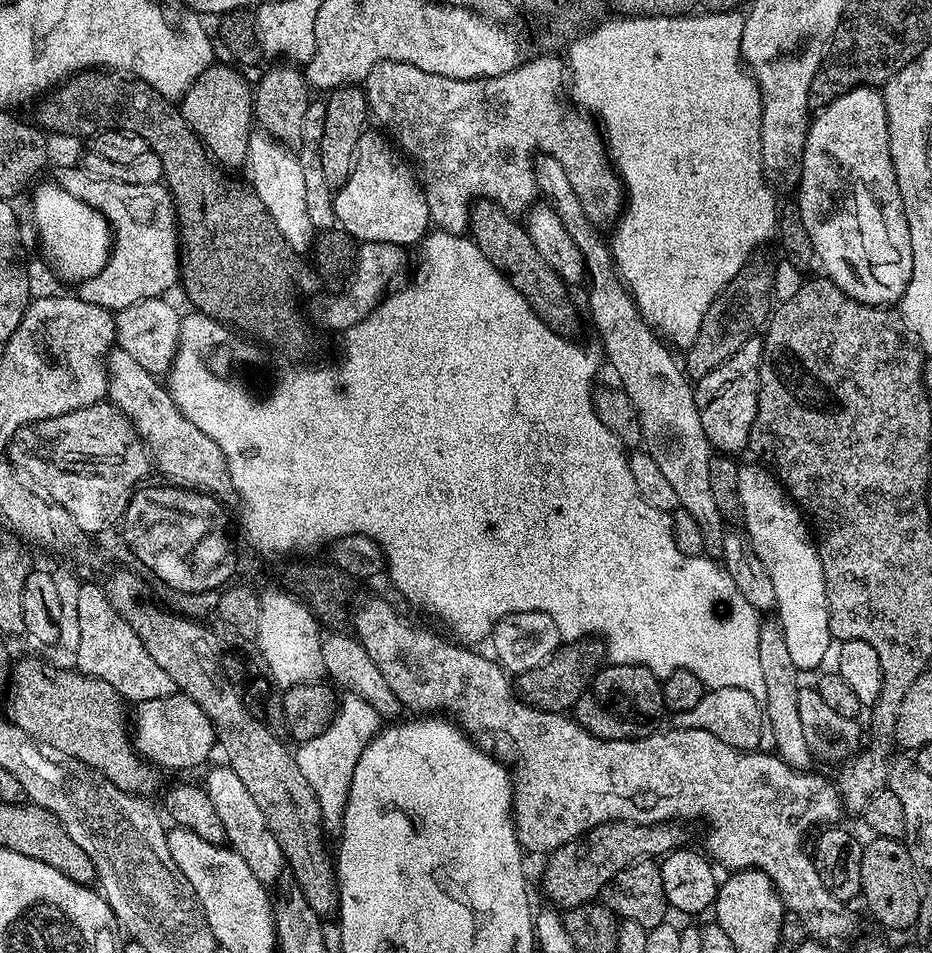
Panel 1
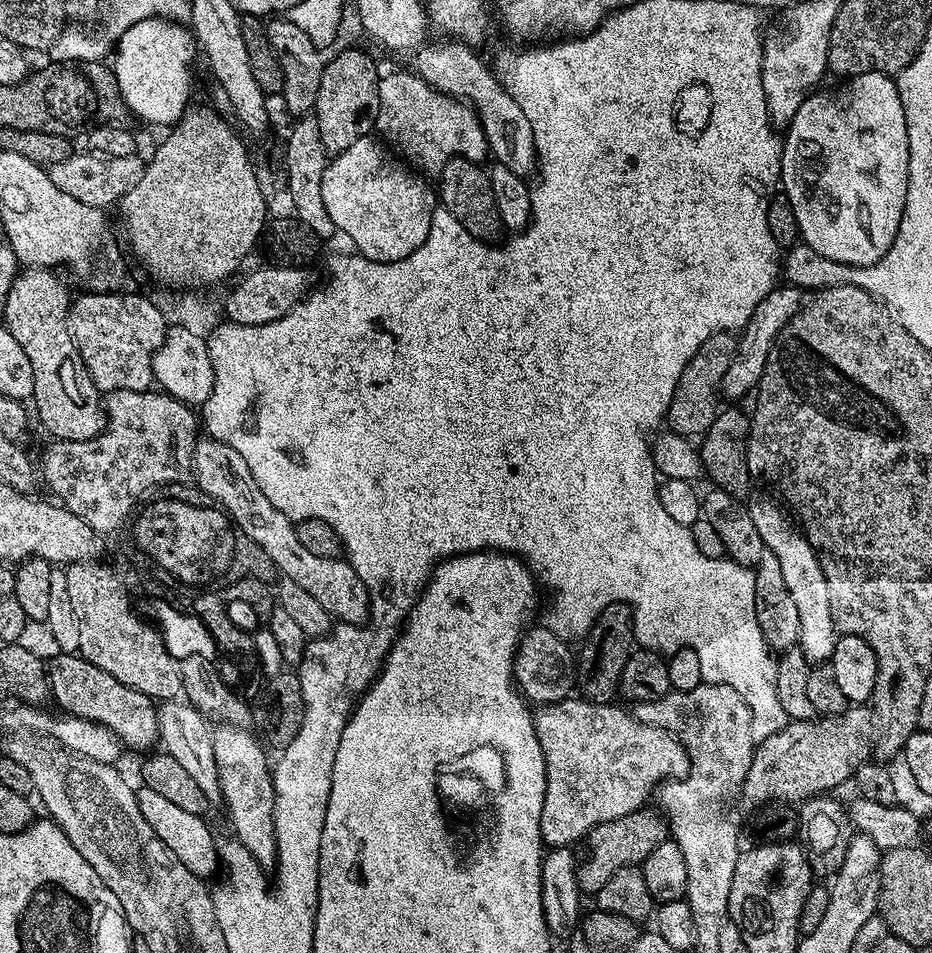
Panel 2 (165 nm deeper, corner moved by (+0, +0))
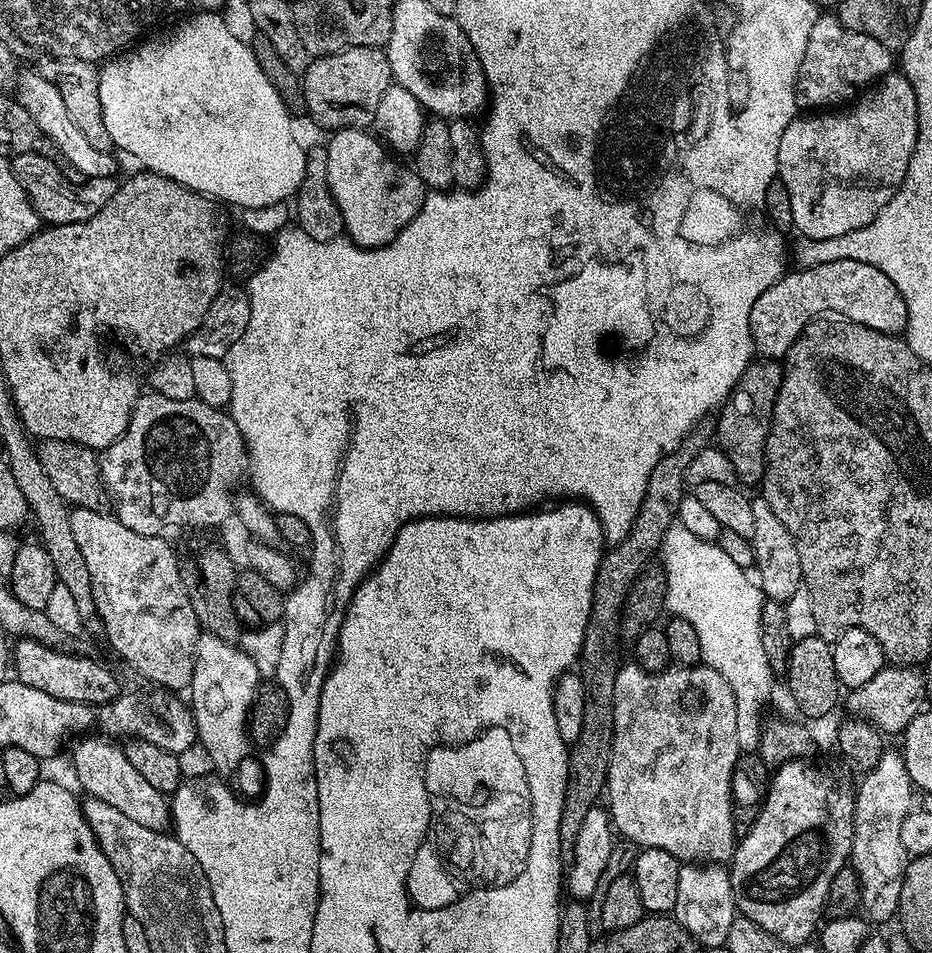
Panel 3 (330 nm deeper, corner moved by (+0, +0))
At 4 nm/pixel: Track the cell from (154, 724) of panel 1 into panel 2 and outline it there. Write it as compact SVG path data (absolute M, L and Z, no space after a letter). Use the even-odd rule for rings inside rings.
M56 654L52 661L47 661L46 671L51 697L56 698L61 713L106 726L125 749L148 748L157 743L160 735L157 705L146 694L128 688L118 678L110 678L106 670L98 670L98 666L79 654Z

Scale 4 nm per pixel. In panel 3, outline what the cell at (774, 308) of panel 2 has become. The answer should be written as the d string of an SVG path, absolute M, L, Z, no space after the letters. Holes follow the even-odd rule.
M842 258L842 262L826 262L826 266L814 266L813 268L797 267L796 272L785 271L758 302L754 302L754 310L750 310L750 334L752 335L752 347L763 359L780 360L787 357L790 346L802 334L802 330L814 320L827 317L831 314L836 318L853 320L862 326L870 326L879 332L885 332L891 336L903 333L908 326L908 311L906 302L894 286L891 276L882 274L878 266L870 266L866 262L854 262L850 258Z

